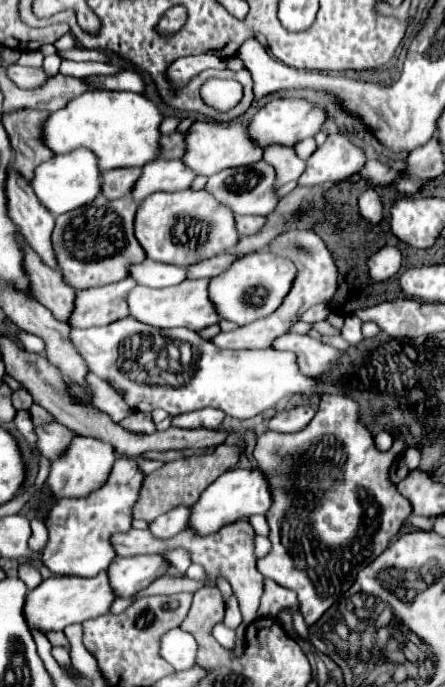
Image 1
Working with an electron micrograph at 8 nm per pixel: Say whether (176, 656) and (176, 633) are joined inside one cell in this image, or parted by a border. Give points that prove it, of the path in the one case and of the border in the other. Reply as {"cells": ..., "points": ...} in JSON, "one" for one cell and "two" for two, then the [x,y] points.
{"cells":"one","points":[[176,645]]}

